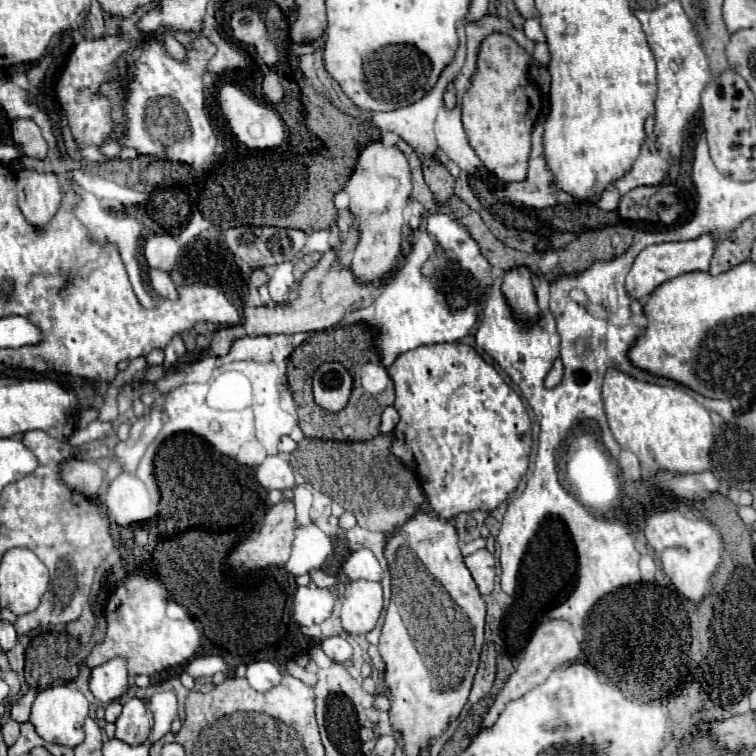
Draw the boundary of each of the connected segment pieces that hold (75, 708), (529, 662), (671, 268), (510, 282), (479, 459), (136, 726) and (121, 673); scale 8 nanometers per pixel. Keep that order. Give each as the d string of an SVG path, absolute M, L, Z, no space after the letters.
M48 686L46 690L42 690L34 704L32 704L32 714L30 714L30 724L36 728L36 732L46 740L46 742L52 742L52 744L64 744L64 746L78 746L84 738L84 720L88 716L88 700L86 696L72 688L72 686Z
M548 618L546 622L542 622L542 624L534 630L534 634L532 634L532 638L530 638L530 642L528 642L528 646L526 646L526 650L524 650L524 654L522 654L518 666L516 666L516 670L514 670L514 672L510 674L510 678L504 682L504 688L502 688L500 694L496 696L496 700L494 700L494 704L492 704L492 708L490 708L490 712L484 716L482 726L494 724L496 718L498 718L498 714L504 710L506 702L516 700L516 698L522 698L528 690L532 690L534 686L542 684L556 668L560 668L560 666L564 666L564 664L570 664L570 662L576 662L576 660L578 660L578 654L580 654L580 642L578 642L578 636L576 636L574 626L572 626L570 622L558 620L558 618Z
M702 234L694 240L686 240L686 242L664 242L664 244L654 244L644 248L638 258L634 260L634 266L626 278L626 290L632 298L642 298L650 292L654 292L660 284L664 284L666 280L672 280L680 274L686 272L696 272L696 270L708 270L710 268L710 260L714 256L714 250L718 246L718 236L716 234Z
M526 266L510 268L504 278L502 278L502 292L512 306L514 314L520 318L536 320L538 318L538 304L536 304L536 294L532 288L532 274Z
M454 342L420 346L400 354L388 368L388 374L396 386L394 408L400 414L400 422L394 428L392 452L414 470L430 506L442 518L454 518L460 512L494 510L502 504L528 470L532 432L520 396L504 382L494 366L486 364L472 346Z
M140 698L124 702L122 714L116 720L116 738L128 744L142 744L152 730L152 714Z
M116 658L116 660L106 662L104 666L94 668L92 678L90 678L90 690L102 704L118 700L128 690L126 660Z

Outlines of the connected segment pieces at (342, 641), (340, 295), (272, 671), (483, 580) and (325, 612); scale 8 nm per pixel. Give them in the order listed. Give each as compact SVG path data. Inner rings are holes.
M334 634L334 636L328 636L320 642L324 654L336 662L336 664L348 664L352 662L352 656L354 656L354 650L348 642L348 638L344 634Z
M328 250L322 260L308 270L298 286L298 298L290 304L268 304L268 306L244 306L244 316L242 322L236 326L224 326L214 332L212 342L194 352L186 352L176 364L174 372L180 372L184 366L198 362L204 354L212 356L226 356L230 350L230 340L240 338L240 336L258 336L258 334L298 334L298 332L318 332L318 330L328 330L334 324L338 324L346 314L370 306L370 302L378 296L380 286L366 286L358 284L352 276L350 270L344 270L336 262L336 252Z
M268 660L252 662L252 664L248 664L248 670L246 670L248 684L258 692L266 692L272 686L276 686L280 682L280 676L282 676L280 668Z
M484 548L484 550L478 550L470 556L466 556L464 562L466 562L468 570L472 572L472 578L476 580L480 594L490 594L494 588L494 576L496 576L494 554Z
M302 586L294 596L294 620L302 626L324 622L326 618L330 618L332 608L334 596L328 590Z

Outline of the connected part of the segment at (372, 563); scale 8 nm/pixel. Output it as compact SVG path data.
M358 548L346 556L344 564L340 566L340 574L346 576L350 582L354 582L354 580L380 580L382 568L370 550Z

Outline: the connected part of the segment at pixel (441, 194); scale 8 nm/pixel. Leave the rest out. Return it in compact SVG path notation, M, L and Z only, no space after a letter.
M424 158L424 178L430 186L430 190L436 194L440 202L448 200L448 196L454 194L454 176L448 172L448 168L434 158Z

